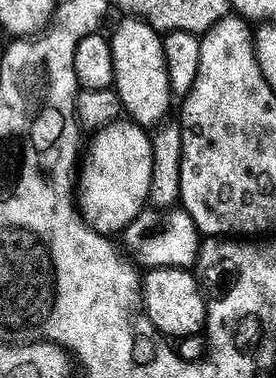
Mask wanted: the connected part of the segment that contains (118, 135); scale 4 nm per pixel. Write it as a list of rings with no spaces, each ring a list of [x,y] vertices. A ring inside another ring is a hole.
[[[121,121],[107,127],[105,131],[95,136],[96,145],[92,149],[92,161],[88,169],[82,173],[82,188],[79,190],[78,205],[82,210],[84,219],[99,233],[116,237],[119,231],[124,231],[140,214],[144,207],[149,206],[148,194],[150,193],[150,181],[154,169],[154,149],[152,148],[152,135],[139,123]]]

